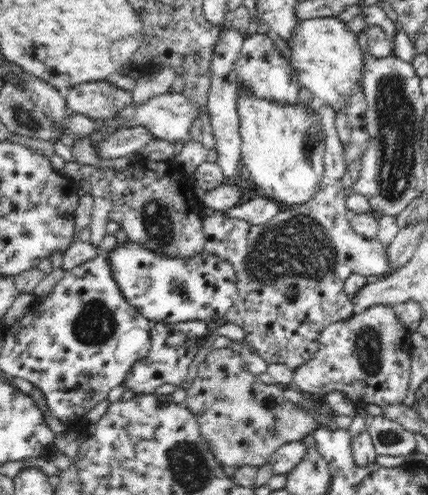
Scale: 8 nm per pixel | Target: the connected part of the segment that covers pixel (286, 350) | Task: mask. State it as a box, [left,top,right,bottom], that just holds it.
[202,103,397,370]

